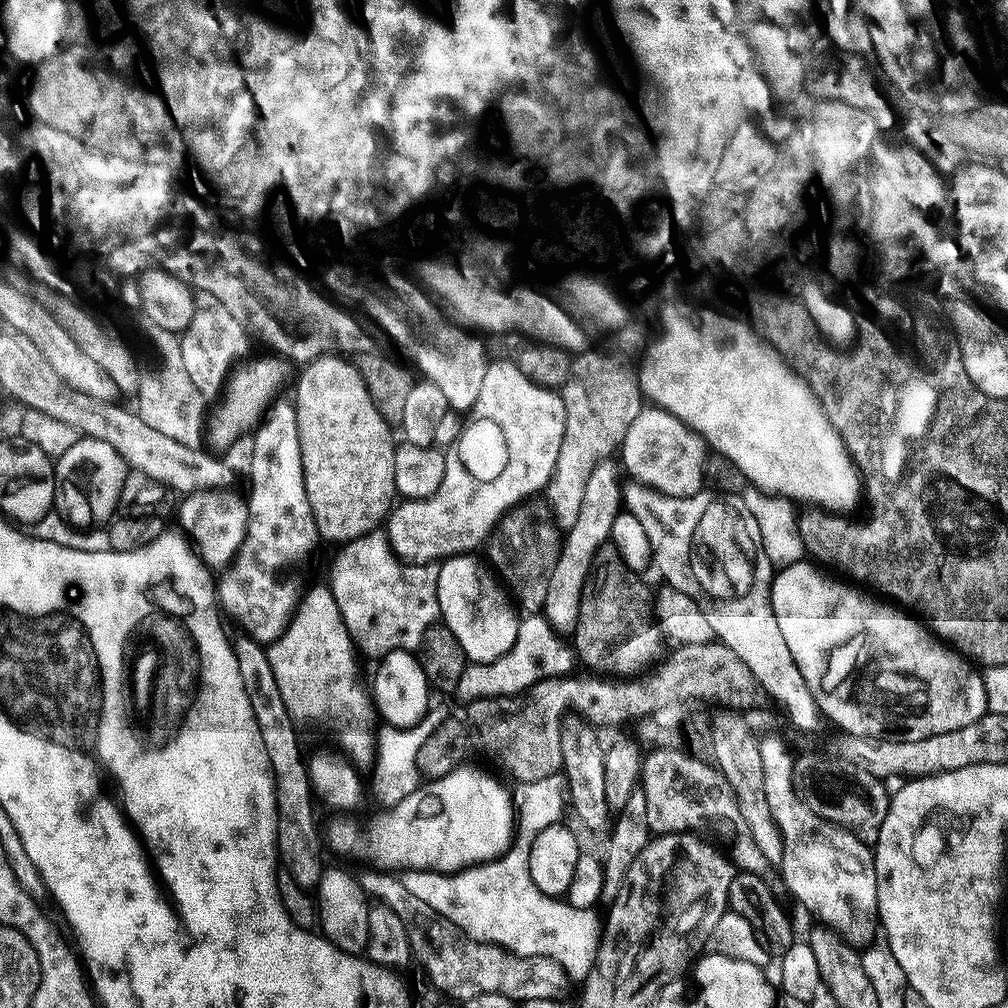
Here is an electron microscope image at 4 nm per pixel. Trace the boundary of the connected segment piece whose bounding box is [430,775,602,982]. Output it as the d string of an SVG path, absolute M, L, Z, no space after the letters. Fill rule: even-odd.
M555 775L542 778L533 784L520 784L518 790L520 790L520 793L517 791L514 796L514 808L518 813L518 823L515 825L514 839L508 851L505 852L503 856L495 860L488 861L487 864L478 864L471 868L463 869L455 874L433 875L431 878L433 879L432 882L436 886L436 889L433 890L432 894L430 893L430 901L436 911L437 917L443 918L443 916L445 916L445 918L450 922L448 924L451 925L453 929L459 929L467 935L469 939L481 940L483 943L497 944L497 946L506 948L520 956L549 956L559 961L571 981L583 982L587 980L590 970L592 969L592 964L596 961L596 950L602 935L601 917L599 915L596 917L594 914L595 911L593 911L592 908L575 908L574 906L570 906L563 899L555 896L547 896L542 892L542 890L538 890L538 886L534 886L534 882L530 878L530 850L532 849L532 843L534 842L536 835L538 835L542 830L547 828L551 823L555 823L561 819L560 811L562 811L563 808L566 808L565 785L562 783L561 777L559 775Z

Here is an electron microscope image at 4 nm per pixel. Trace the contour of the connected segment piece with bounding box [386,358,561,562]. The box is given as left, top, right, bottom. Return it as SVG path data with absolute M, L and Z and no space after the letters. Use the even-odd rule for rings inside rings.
M497 360L497 364L489 363L484 369L478 394L471 401L468 425L464 424L460 429L460 436L454 445L456 453L444 457L444 473L436 492L424 499L405 499L397 508L395 505L387 513L386 539L397 557L411 557L408 555L411 554L412 548L424 548L423 559L428 562L440 562L450 556L471 553L476 550L472 548L478 547L484 539L484 543L489 539L500 517L527 497L524 495L527 494L528 488L540 490L547 485L550 449L561 435L557 393L530 382L507 360Z

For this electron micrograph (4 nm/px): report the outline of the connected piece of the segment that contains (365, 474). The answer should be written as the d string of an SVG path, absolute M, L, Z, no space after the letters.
M339 355L319 356L314 360L305 363L299 370L300 377L296 380L296 429L294 435L297 438L297 445L300 447L300 469L303 472L303 491L302 496L308 499L308 508L312 511L310 515L311 523L314 525L314 532L317 537L320 536L324 540L333 540L336 546L343 546L349 540L357 540L360 536L367 536L369 532L377 527L376 523L381 523L385 514L389 511L388 495L393 495L393 473L394 465L392 463L393 445L388 445L388 424L380 417L381 409L373 403L370 394L366 390L366 386L362 382L360 375L356 373L355 367L351 363L348 364L347 359L341 358Z

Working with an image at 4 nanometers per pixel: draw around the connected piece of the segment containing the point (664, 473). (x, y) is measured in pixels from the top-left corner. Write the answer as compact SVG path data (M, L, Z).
M648 398L643 401L640 413L630 422L624 439L619 441L618 456L619 452L629 474L640 484L654 480L666 488L687 488L697 479L706 452L706 438L683 412L664 408L662 402Z

